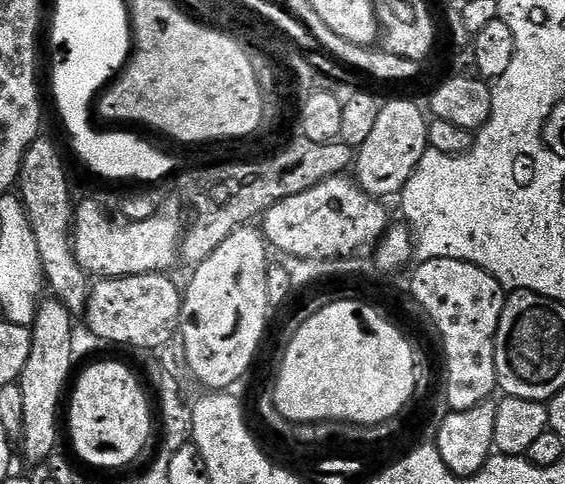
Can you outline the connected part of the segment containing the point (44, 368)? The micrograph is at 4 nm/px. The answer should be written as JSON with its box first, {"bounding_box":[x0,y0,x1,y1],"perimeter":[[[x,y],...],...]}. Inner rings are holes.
{"bounding_box":[20,298,74,465],"perimeter":[[[53,298],[43,299],[38,306],[36,322],[30,328],[32,334],[32,350],[28,354],[28,362],[24,366],[20,383],[24,390],[24,426],[20,443],[22,456],[30,464],[45,465],[50,457],[59,451],[58,448],[58,407],[63,407],[62,391],[71,383],[70,371],[74,368],[74,324],[70,312],[61,302]]]}

